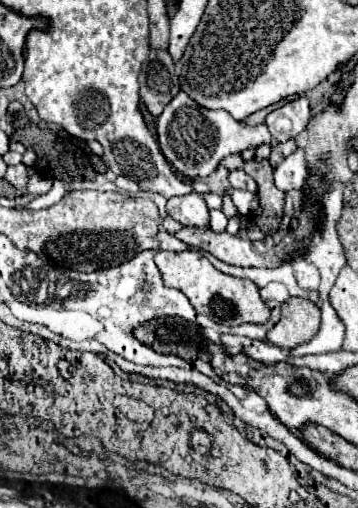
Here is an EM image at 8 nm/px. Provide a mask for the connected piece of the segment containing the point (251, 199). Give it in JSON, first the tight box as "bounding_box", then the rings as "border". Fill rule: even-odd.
{"bounding_box":[229,189,259,215],"border":[[[231,189],[229,195],[231,195],[231,199],[233,199],[233,203],[235,203],[235,207],[239,209],[241,215],[251,215],[259,207],[259,201],[257,201],[257,195],[255,193]]]}

